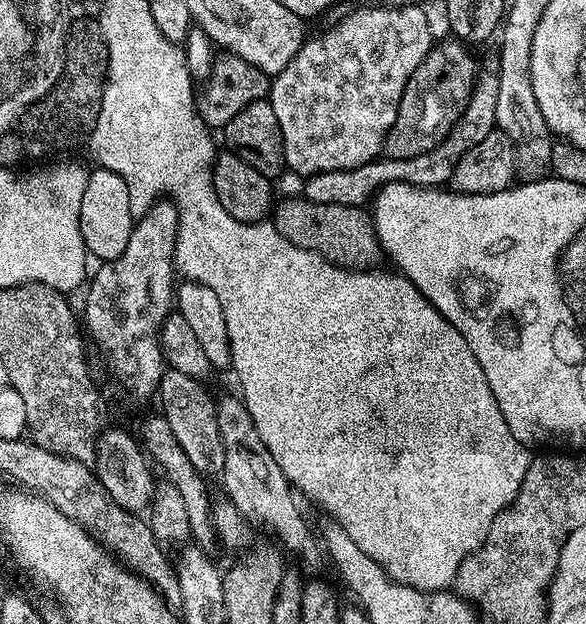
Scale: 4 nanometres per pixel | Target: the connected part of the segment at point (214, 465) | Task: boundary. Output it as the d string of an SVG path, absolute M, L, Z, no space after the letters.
M168 369L160 382L158 400L160 399L161 407L159 410L164 419L170 421L170 429L174 429L174 437L178 437L190 461L201 475L211 477L216 474L219 476L223 472L226 453L222 445L222 433L218 429L217 400L212 399L211 393L204 386L199 379Z

